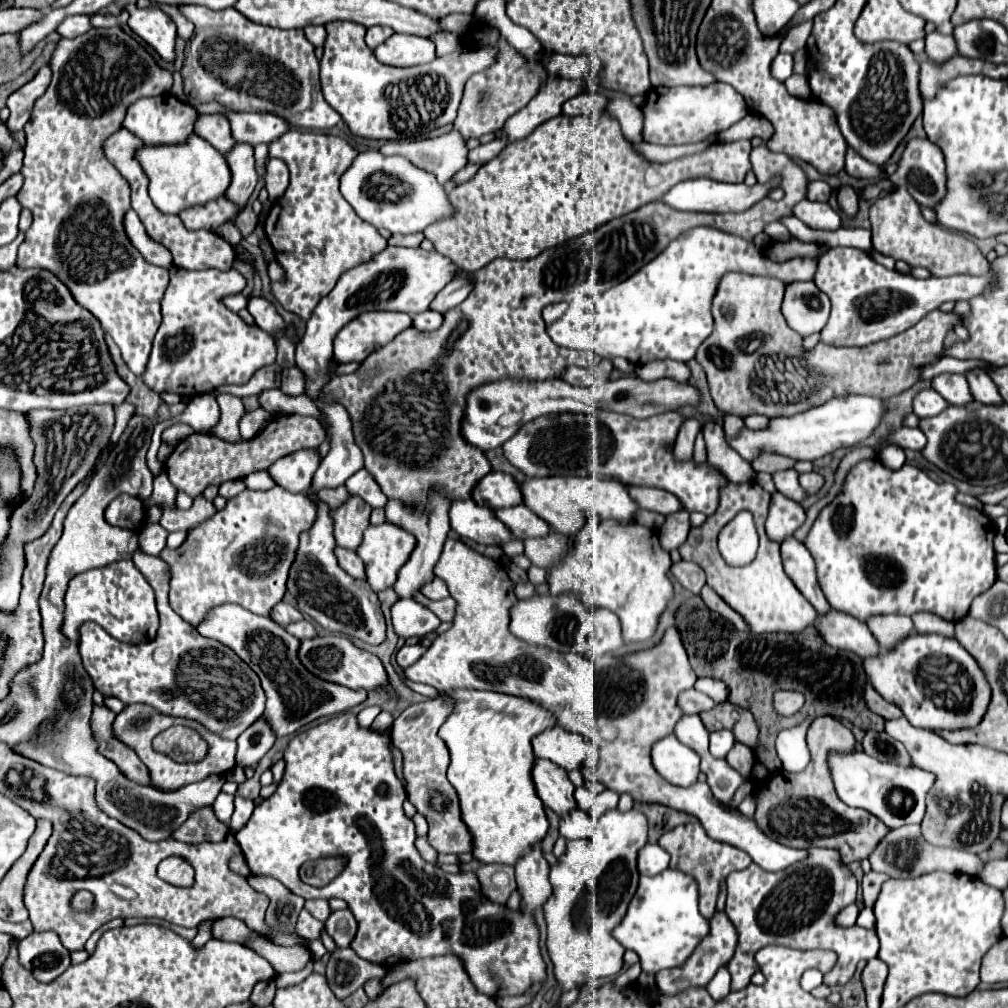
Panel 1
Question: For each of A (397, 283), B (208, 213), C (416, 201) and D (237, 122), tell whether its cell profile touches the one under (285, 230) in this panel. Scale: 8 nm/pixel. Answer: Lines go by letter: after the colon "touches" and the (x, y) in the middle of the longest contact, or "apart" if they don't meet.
A: touches (340, 275)
B: apart
C: touches (347, 201)
D: touches (281, 136)

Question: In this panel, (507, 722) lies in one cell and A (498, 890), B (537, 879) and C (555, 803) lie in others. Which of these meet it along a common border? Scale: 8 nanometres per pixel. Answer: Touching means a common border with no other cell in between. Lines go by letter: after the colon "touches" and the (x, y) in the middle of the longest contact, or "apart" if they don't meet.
A: touches (499, 863)
B: touches (527, 852)
C: touches (534, 785)

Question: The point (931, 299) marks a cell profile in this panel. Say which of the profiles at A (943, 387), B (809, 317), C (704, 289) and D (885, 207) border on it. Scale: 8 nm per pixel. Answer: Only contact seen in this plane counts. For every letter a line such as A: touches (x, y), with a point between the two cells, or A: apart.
A: apart
B: touches (828, 299)
C: touches (815, 269)
D: touches (961, 273)

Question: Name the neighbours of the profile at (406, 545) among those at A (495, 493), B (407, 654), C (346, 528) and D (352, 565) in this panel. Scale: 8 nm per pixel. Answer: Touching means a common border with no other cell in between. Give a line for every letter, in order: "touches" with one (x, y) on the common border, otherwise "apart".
A: apart
B: apart
C: touches (362, 536)
D: touches (363, 563)

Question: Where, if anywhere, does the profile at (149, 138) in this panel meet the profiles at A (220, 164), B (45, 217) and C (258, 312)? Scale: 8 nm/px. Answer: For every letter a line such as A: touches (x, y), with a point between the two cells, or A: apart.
A: touches (169, 145)
B: touches (138, 99)
C: apart

